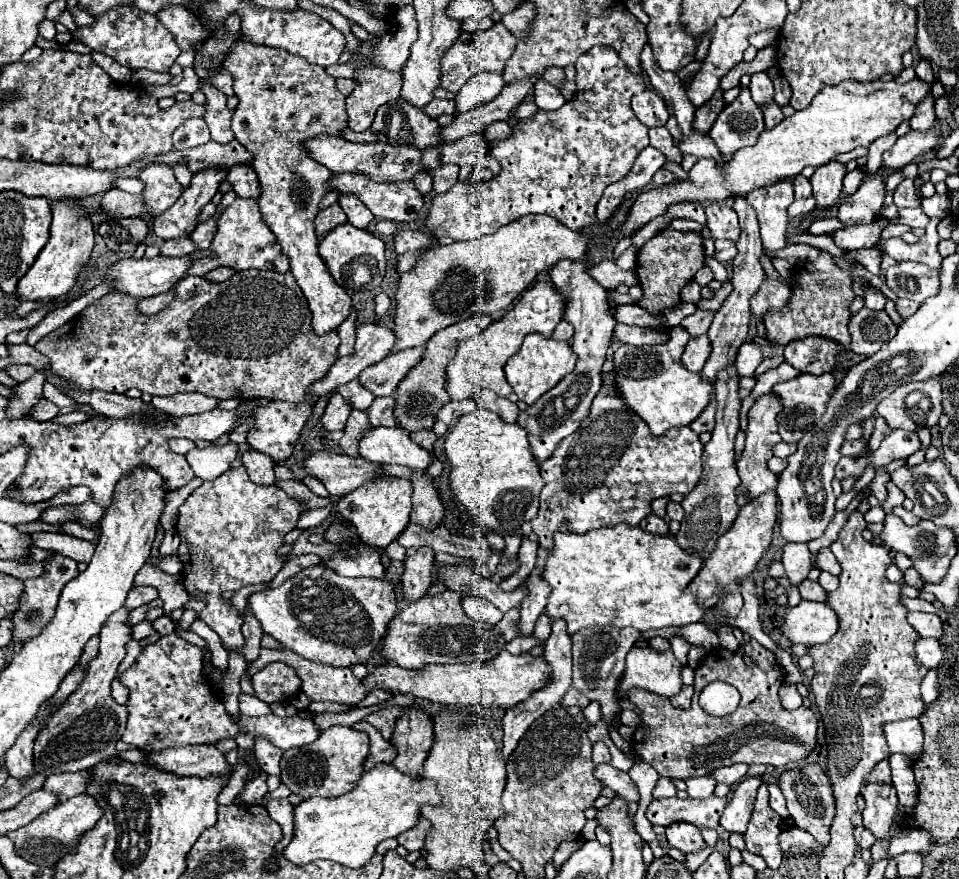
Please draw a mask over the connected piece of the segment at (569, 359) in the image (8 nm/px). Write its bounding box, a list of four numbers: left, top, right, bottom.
[506,333,576,405]

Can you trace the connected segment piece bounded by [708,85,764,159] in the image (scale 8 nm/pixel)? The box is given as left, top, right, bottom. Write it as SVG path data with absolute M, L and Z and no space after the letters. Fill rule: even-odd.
M744 85L740 89L740 95L722 109L708 133L724 159L730 159L736 149L754 146L758 135L764 131L762 111L752 101L750 89Z

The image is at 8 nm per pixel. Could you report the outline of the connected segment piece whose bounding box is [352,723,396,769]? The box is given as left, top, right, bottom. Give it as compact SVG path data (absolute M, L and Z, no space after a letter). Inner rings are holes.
M354 723L352 727L366 727L366 733L370 737L370 755L364 761L364 769L370 769L372 765L378 765L378 763L392 763L392 759L396 757L396 749L394 749L394 745L390 741L386 741L368 723Z

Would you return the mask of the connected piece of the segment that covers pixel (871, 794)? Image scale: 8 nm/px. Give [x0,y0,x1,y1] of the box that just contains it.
[862,783,898,839]

